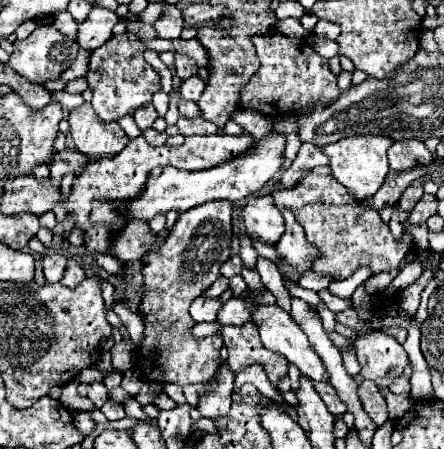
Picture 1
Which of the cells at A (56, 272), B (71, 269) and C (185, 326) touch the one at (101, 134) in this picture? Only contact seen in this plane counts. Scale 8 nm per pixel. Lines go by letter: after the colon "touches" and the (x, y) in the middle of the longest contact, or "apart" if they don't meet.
A: apart
B: apart
C: apart

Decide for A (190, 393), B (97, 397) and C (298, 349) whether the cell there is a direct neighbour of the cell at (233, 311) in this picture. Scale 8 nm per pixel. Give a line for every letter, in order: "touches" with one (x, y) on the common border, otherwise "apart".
A: apart
B: apart
C: touches (250, 312)

